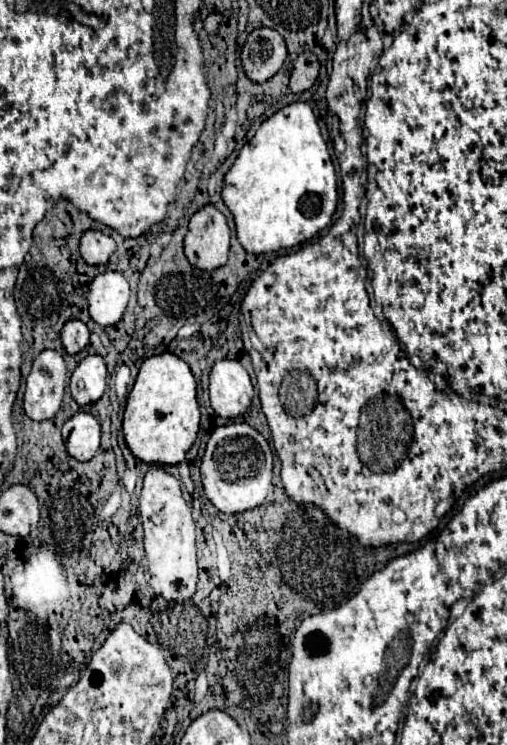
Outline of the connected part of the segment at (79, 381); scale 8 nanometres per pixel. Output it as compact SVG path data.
M97 354L83 358L73 370L69 382L71 396L79 406L97 402L105 392L105 386L107 386L107 368L103 358Z

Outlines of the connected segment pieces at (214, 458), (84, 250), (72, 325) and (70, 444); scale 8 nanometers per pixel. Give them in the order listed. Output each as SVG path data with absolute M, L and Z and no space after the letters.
M227 424L211 432L199 470L209 502L223 514L237 514L263 504L271 486L273 452L267 440L249 424Z
M91 230L91 232L85 232L83 238L81 238L81 256L87 264L107 264L111 254L115 252L115 240L99 230Z
M69 320L63 326L61 332L61 342L67 350L67 354L77 354L89 344L89 330L81 320Z
M79 412L63 424L63 440L69 456L73 456L79 462L87 462L99 450L101 426L95 416Z

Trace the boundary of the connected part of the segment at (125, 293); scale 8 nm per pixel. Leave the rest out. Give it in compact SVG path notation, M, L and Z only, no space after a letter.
M103 272L91 282L89 314L99 326L113 326L121 320L129 302L129 282L119 272Z

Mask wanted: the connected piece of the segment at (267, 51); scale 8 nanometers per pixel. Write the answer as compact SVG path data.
M271 28L253 30L243 48L241 48L241 64L251 82L265 82L277 74L287 58L287 48L283 36Z

